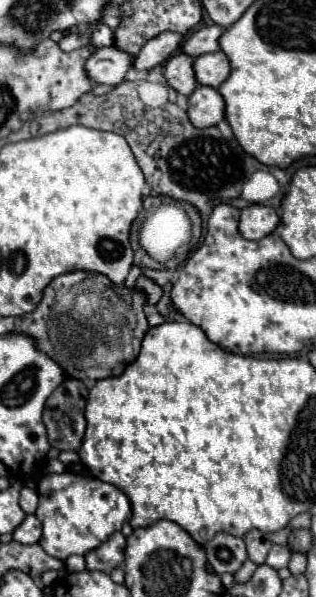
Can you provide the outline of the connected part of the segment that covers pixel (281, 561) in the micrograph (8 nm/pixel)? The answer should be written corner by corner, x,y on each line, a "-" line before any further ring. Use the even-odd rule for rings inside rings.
273,545
267,559
265,559
265,565
273,567
273,569
281,569
281,567
287,567
289,563
289,557
291,557
291,549
289,547
281,547
281,545

